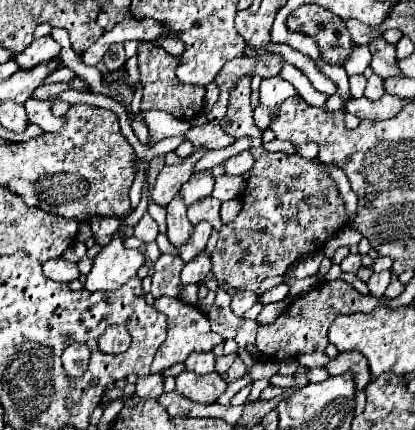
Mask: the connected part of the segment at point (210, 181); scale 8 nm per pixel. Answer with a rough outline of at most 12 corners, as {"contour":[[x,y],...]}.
{"contour":[[212,171],[194,173],[180,189],[186,205],[210,195]]}

